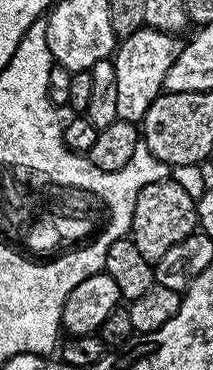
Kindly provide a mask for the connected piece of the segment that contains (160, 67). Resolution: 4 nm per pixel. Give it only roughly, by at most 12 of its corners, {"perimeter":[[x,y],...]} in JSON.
{"perimeter":[[149,27],[114,52],[117,119],[139,124],[181,40]]}

